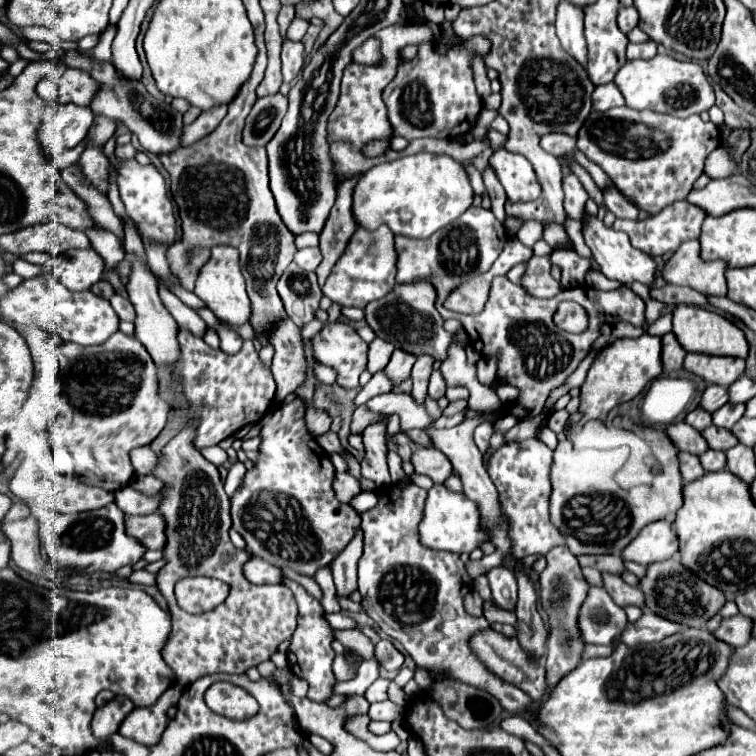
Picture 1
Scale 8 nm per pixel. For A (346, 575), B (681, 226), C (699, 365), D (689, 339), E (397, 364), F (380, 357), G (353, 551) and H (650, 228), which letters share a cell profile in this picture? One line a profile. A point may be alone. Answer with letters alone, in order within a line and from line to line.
A G
B H
C
D
E
F

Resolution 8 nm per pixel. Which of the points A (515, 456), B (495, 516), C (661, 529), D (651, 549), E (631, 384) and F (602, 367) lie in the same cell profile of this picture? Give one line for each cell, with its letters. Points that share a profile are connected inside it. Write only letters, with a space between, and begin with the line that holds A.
A
B
C D
E F

